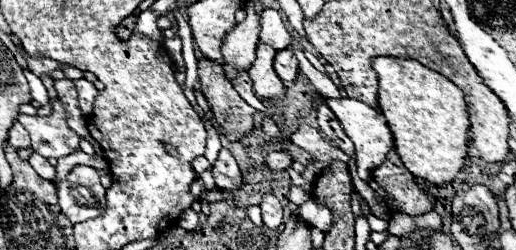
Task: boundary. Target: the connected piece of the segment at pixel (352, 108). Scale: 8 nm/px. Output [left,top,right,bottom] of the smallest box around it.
[325,97,393,181]

